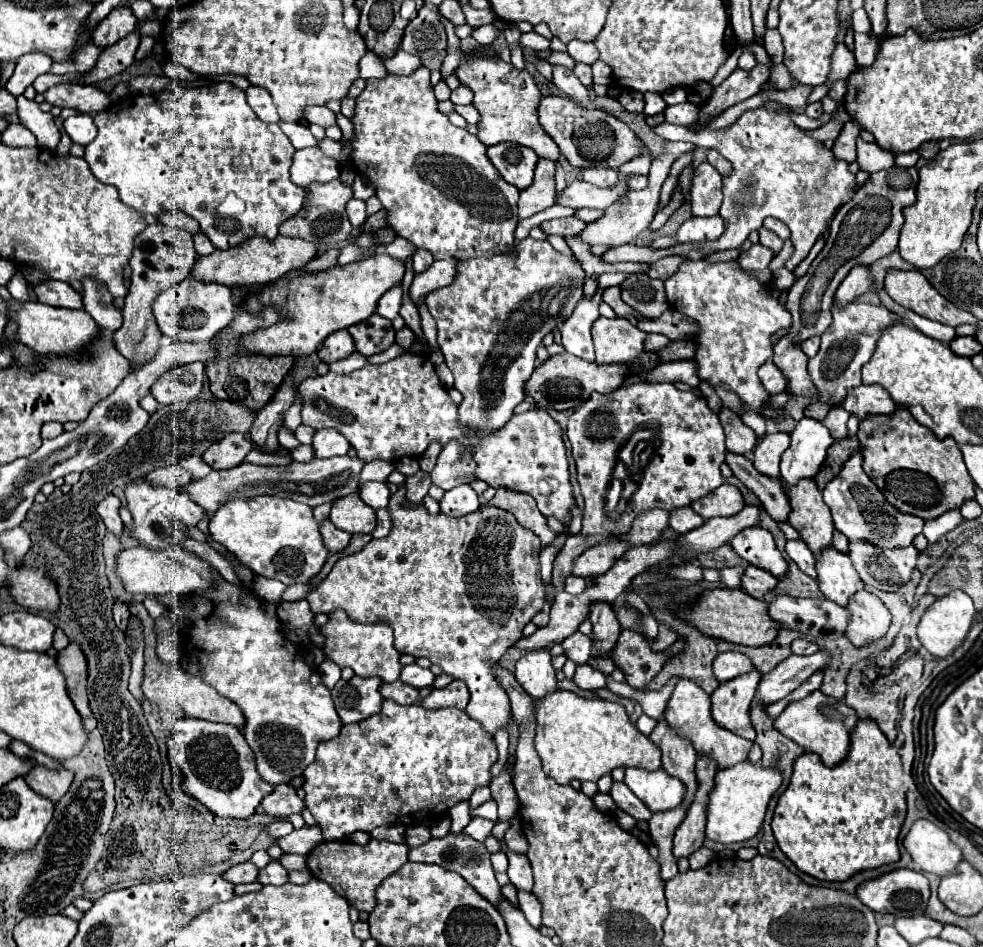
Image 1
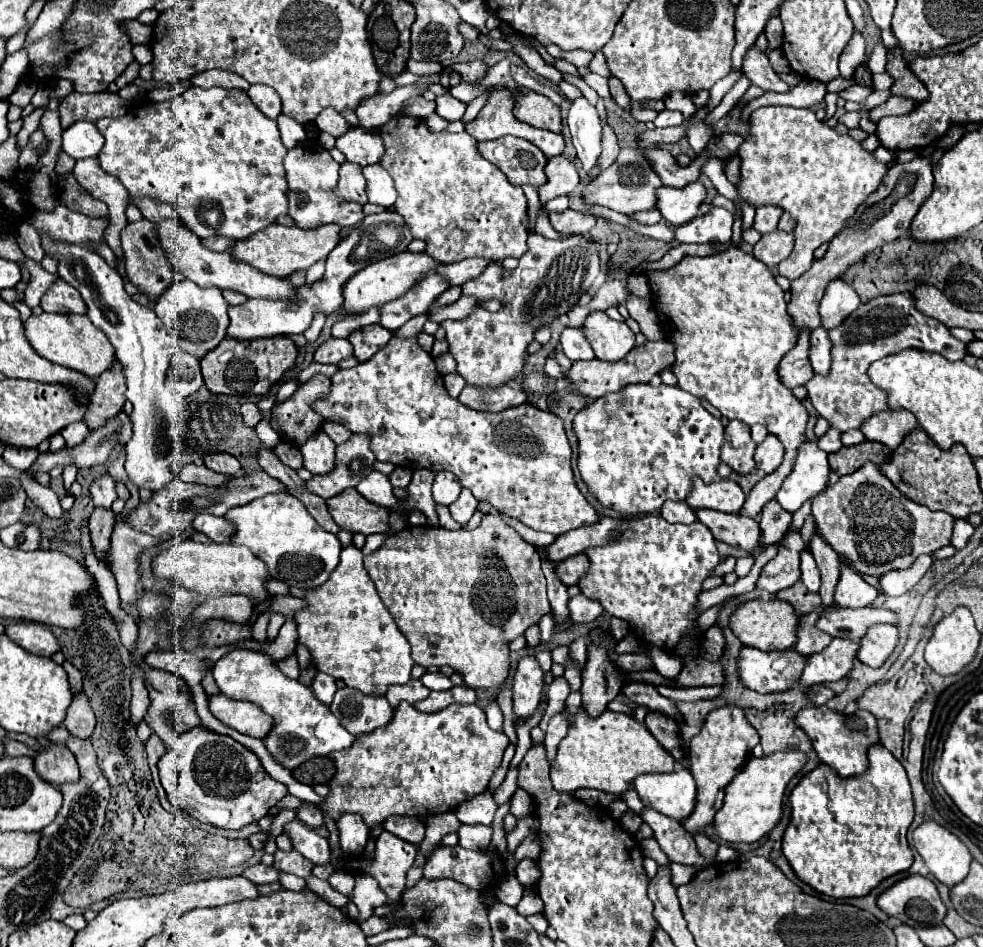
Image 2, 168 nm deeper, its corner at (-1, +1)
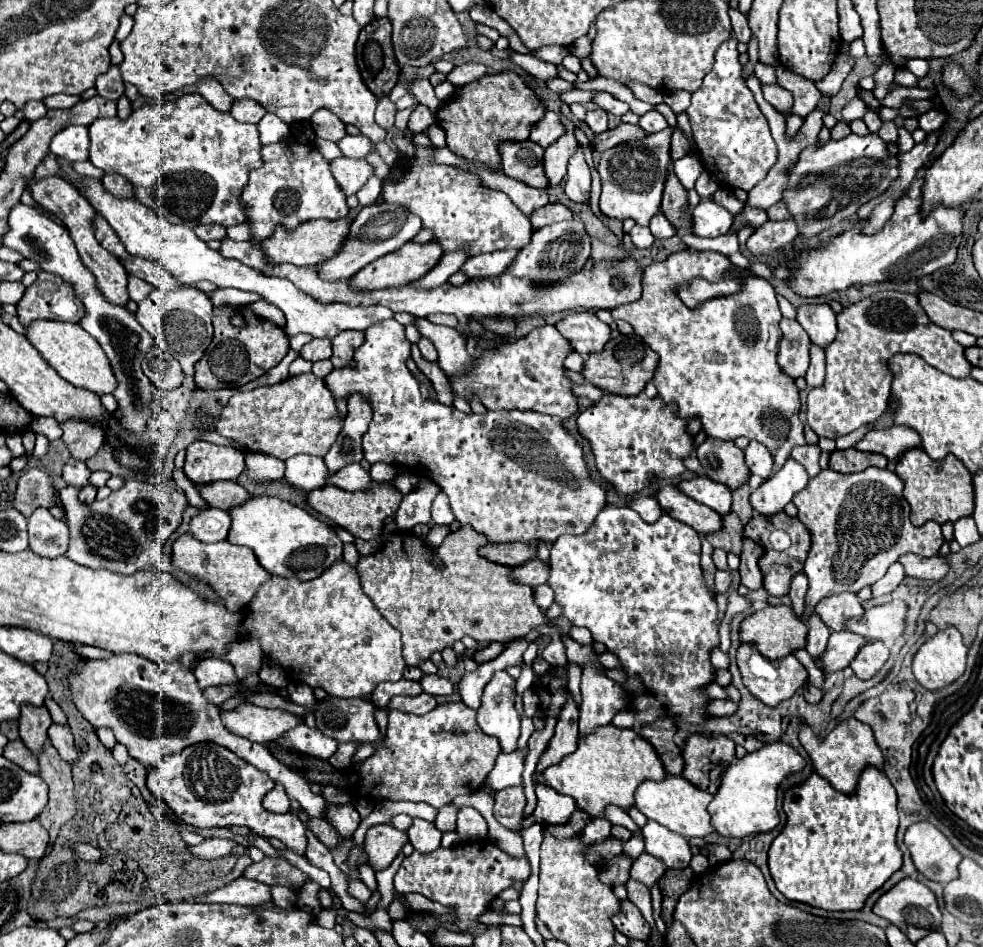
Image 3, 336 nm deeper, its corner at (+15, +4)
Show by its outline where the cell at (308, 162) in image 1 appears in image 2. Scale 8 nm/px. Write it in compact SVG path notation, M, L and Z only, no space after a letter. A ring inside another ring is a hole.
M320 145L296 146L288 150L286 158L286 180L290 184L288 190L288 216L296 222L302 230L314 230L320 224L338 224L338 226L354 226L364 218L362 204L342 200L334 194L338 182L338 168L340 164L334 162L326 148ZM300 188L300 190L294 190Z

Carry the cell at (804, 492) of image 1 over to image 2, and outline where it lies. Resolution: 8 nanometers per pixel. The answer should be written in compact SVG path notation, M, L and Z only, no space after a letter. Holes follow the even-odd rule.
M814 536L810 540L810 548L812 548L812 556L818 564L818 570L822 574L822 586L820 586L822 608L828 610L834 606L834 590L840 580L840 562L838 562L832 546L824 544L824 540L818 536Z

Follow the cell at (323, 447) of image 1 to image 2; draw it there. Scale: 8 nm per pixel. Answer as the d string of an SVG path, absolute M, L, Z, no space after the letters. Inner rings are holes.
M324 432L314 434L304 444L304 448L300 448L302 458L304 458L304 468L310 474L314 474L314 476L332 472L332 466L334 466L334 448L336 448L336 444Z

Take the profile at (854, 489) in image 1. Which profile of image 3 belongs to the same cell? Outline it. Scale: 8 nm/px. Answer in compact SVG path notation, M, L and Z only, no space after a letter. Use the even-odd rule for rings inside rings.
M868 467L866 471L852 475L840 475L832 469L826 469L812 477L808 487L800 491L792 501L798 507L798 519L806 525L812 537L812 547L804 563L804 573L808 575L810 581L810 589L806 595L808 611L812 611L814 603L818 603L826 595L840 591L858 593L862 587L872 585L874 581L884 577L888 567L896 563L902 555L914 553L922 557L932 557L944 543L942 529L938 523L928 521L922 527L914 527L910 523L910 505L902 495L902 481L890 469Z

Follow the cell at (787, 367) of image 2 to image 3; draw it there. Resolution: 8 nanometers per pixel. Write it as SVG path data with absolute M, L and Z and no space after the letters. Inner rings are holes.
M782 319L780 321L782 339L778 349L778 365L784 375L796 379L804 377L808 369L808 335L800 327L796 319Z

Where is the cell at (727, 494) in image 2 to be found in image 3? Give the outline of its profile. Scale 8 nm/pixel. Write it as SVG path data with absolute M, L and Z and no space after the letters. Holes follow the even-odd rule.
M694 477L690 481L680 481L678 489L684 495L692 497L694 501L712 507L720 515L726 515L730 511L732 495L730 495L730 489L724 483L712 481L708 477Z

